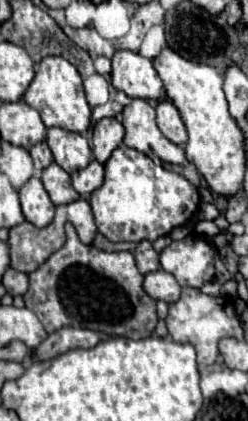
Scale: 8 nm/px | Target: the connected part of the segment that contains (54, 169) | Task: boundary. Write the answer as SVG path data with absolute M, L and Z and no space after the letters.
M55 162L43 170L41 180L43 180L45 190L49 192L53 204L71 204L71 202L79 200L79 194L71 186L71 176Z

